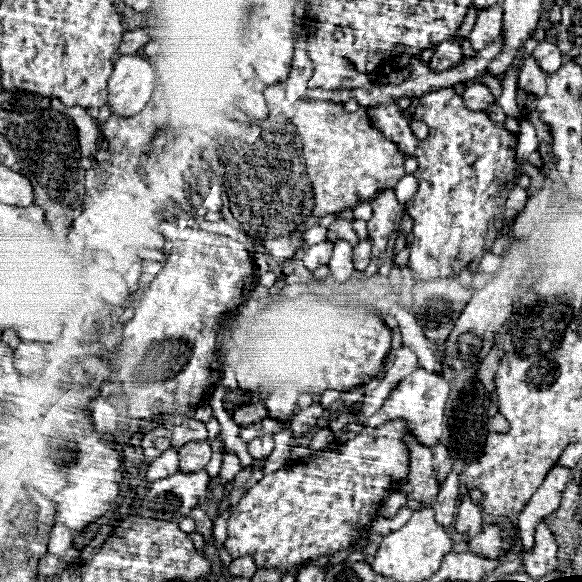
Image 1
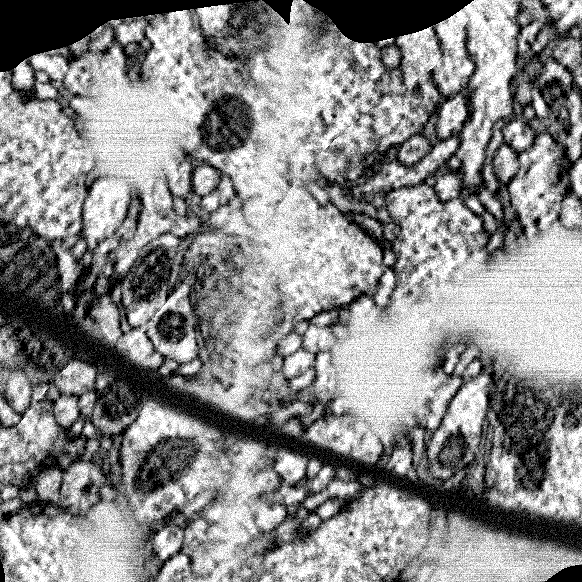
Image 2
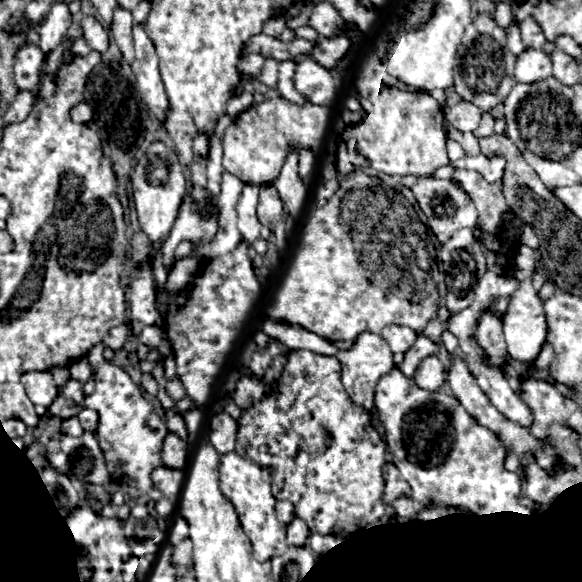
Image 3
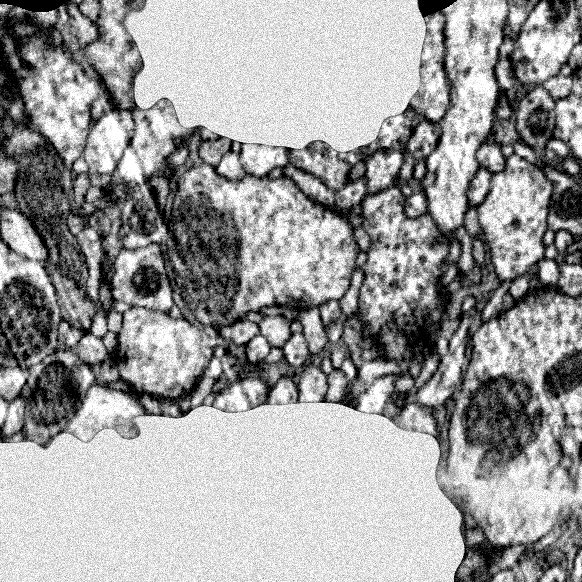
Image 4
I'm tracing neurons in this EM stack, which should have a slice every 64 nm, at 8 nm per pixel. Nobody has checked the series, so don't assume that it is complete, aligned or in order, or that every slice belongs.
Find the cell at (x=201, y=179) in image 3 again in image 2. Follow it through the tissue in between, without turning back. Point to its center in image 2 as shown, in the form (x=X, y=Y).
(x=401, y=461)

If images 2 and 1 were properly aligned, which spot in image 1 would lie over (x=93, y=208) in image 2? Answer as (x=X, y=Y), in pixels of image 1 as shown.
(x=115, y=88)

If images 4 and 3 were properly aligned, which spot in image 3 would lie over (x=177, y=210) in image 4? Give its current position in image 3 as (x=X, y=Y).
(x=435, y=278)

